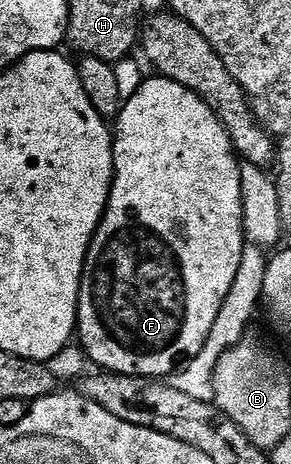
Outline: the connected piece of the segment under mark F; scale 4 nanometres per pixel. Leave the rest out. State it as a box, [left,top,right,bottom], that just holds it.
[77,78,247,381]

